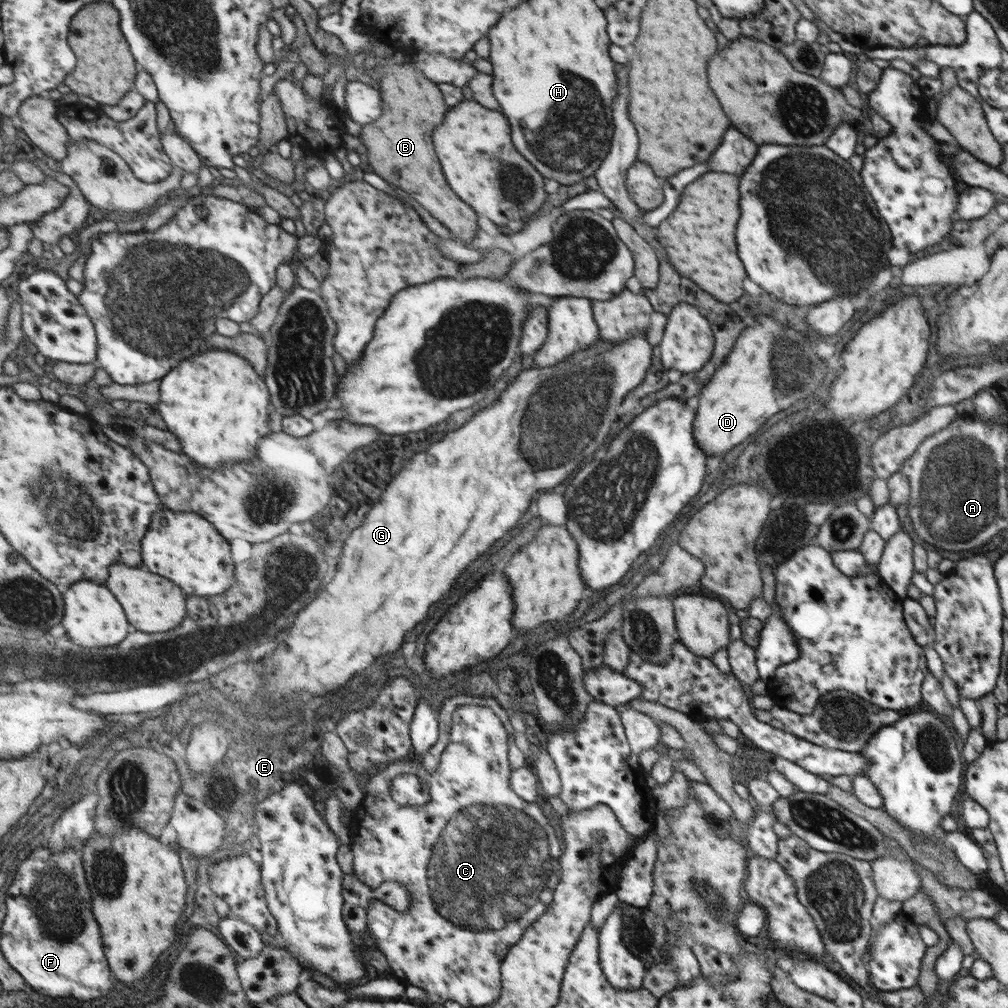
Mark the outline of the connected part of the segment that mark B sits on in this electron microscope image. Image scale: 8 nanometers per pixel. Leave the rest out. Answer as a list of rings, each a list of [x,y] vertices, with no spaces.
[[[389,60],[379,68],[379,82],[374,84],[382,94],[382,114],[373,123],[363,125],[359,139],[366,148],[369,169],[393,187],[405,190],[415,202],[438,220],[459,241],[471,241],[477,231],[475,212],[461,202],[445,184],[439,162],[431,144],[431,128],[443,118],[445,104],[439,84],[429,82],[411,63],[393,64]]]

